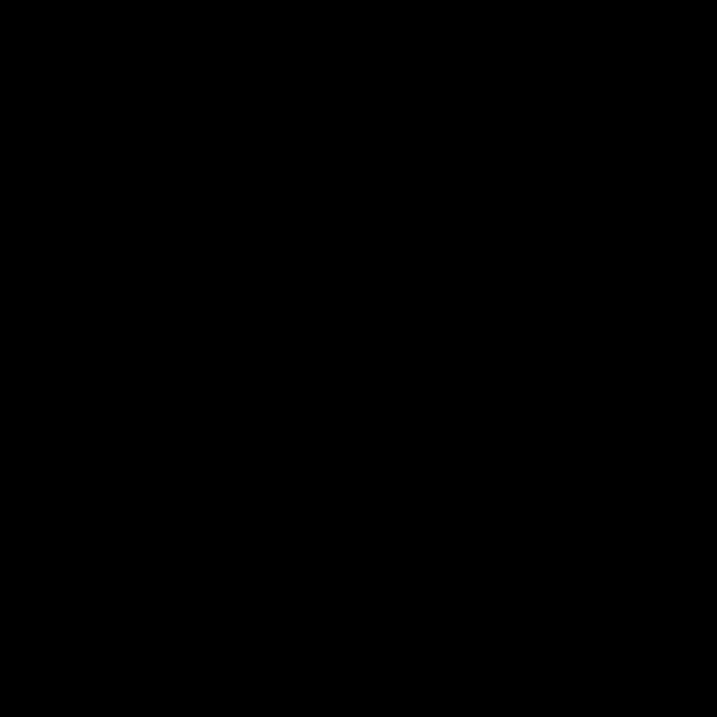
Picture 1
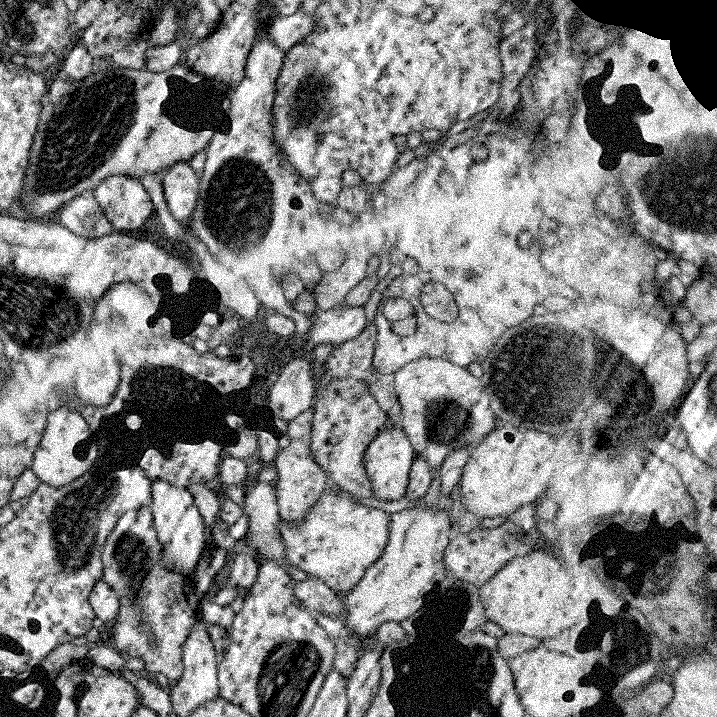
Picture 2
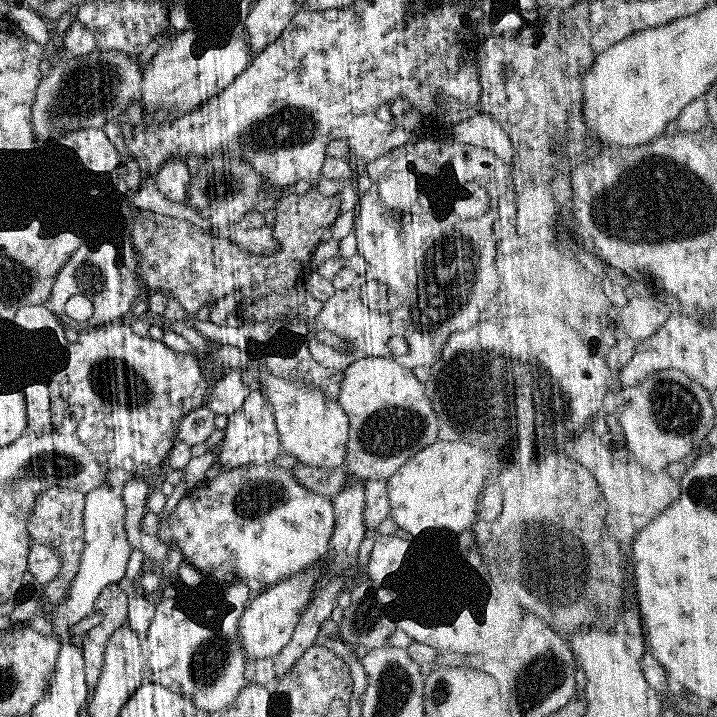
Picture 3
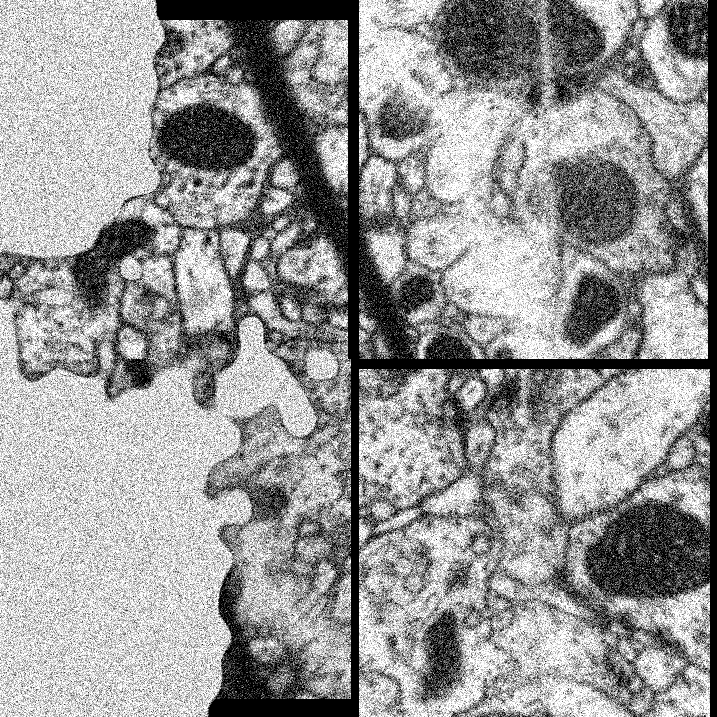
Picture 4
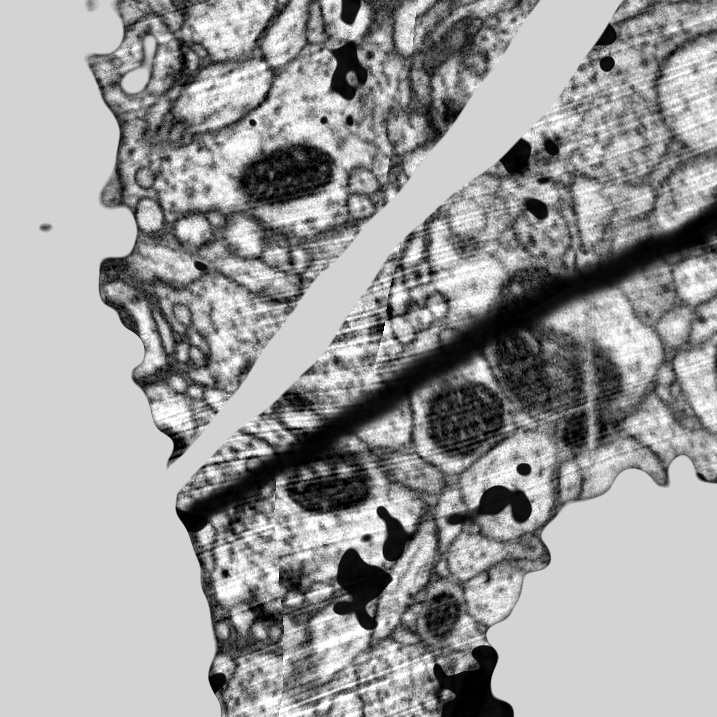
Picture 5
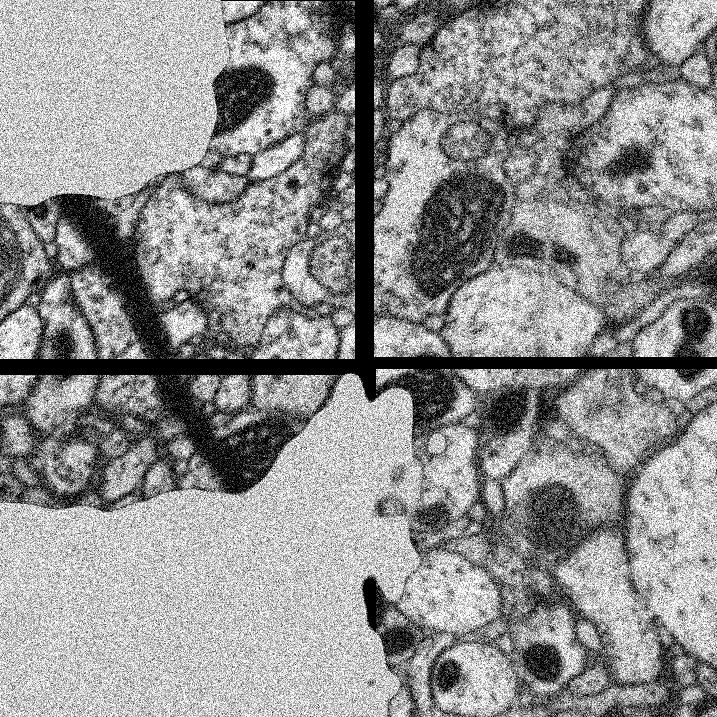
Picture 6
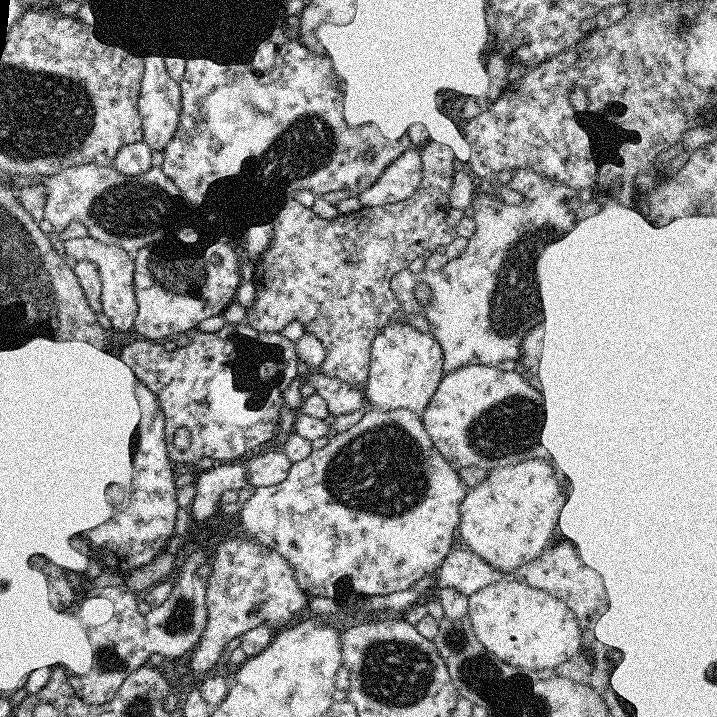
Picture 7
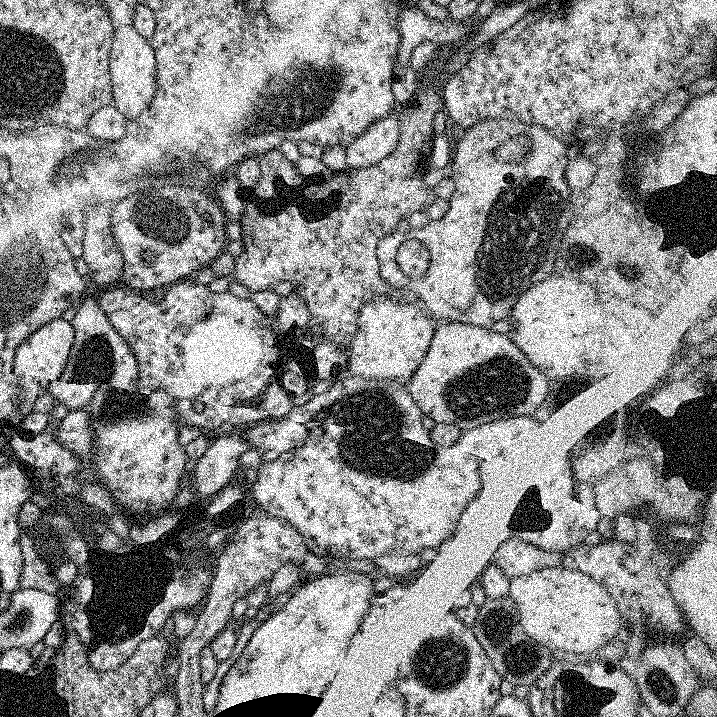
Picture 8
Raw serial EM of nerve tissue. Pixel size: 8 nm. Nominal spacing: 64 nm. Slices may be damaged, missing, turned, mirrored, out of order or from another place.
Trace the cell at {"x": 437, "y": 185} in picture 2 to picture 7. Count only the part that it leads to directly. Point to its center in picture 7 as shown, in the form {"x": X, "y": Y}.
{"x": 512, "y": 276}

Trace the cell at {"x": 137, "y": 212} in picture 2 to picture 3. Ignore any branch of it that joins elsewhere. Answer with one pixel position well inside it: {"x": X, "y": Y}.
{"x": 95, "y": 158}

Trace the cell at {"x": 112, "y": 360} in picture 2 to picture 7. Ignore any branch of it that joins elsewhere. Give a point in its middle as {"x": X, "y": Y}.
{"x": 117, "y": 298}

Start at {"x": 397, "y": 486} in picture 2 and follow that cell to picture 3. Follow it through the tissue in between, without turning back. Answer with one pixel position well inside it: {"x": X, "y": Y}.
{"x": 312, "y": 428}

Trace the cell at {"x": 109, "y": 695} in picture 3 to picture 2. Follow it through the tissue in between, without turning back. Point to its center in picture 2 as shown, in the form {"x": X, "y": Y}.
{"x": 199, "y": 684}

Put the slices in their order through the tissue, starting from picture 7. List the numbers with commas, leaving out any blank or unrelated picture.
7, 8, 6, 5, 3, 4, 2

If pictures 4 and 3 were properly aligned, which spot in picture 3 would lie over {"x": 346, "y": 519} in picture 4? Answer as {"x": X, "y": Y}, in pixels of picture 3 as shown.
{"x": 367, "y": 152}

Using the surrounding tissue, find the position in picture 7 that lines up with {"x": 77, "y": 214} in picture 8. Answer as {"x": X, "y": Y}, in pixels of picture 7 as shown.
{"x": 97, "y": 268}

